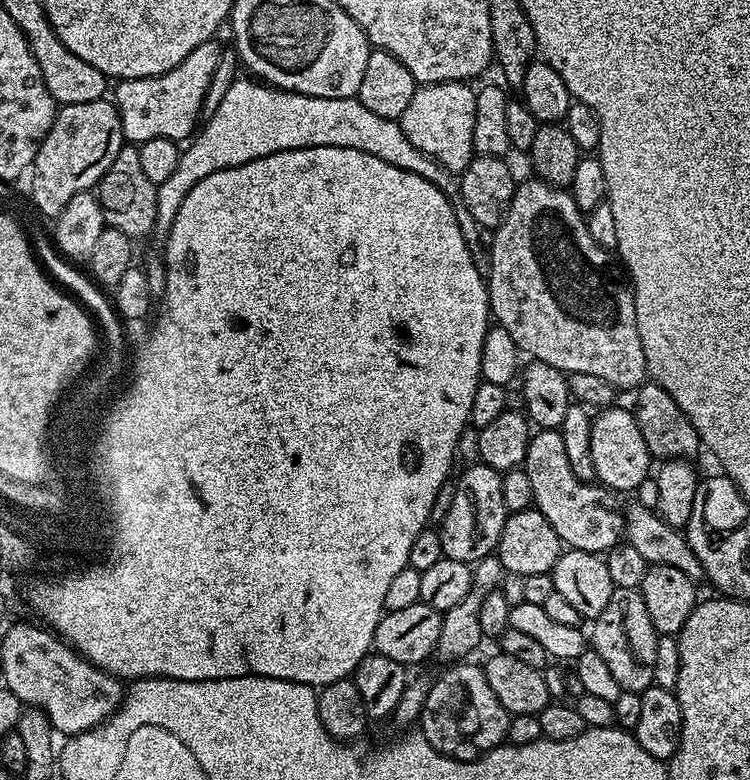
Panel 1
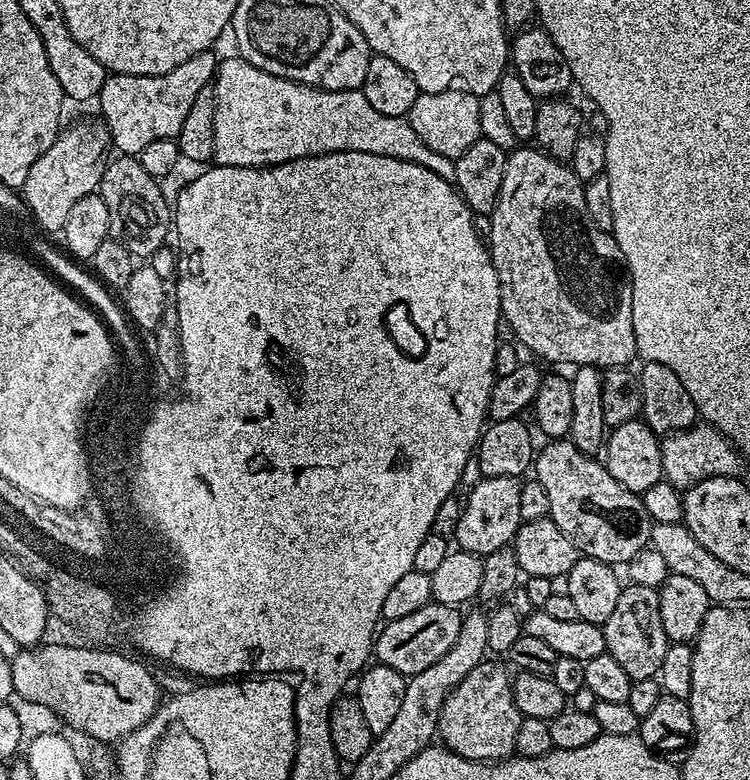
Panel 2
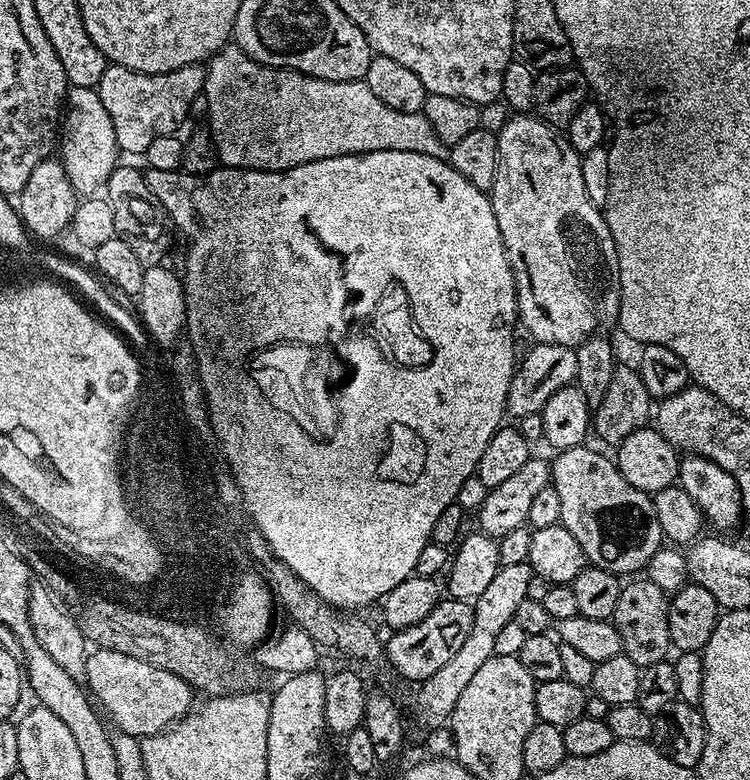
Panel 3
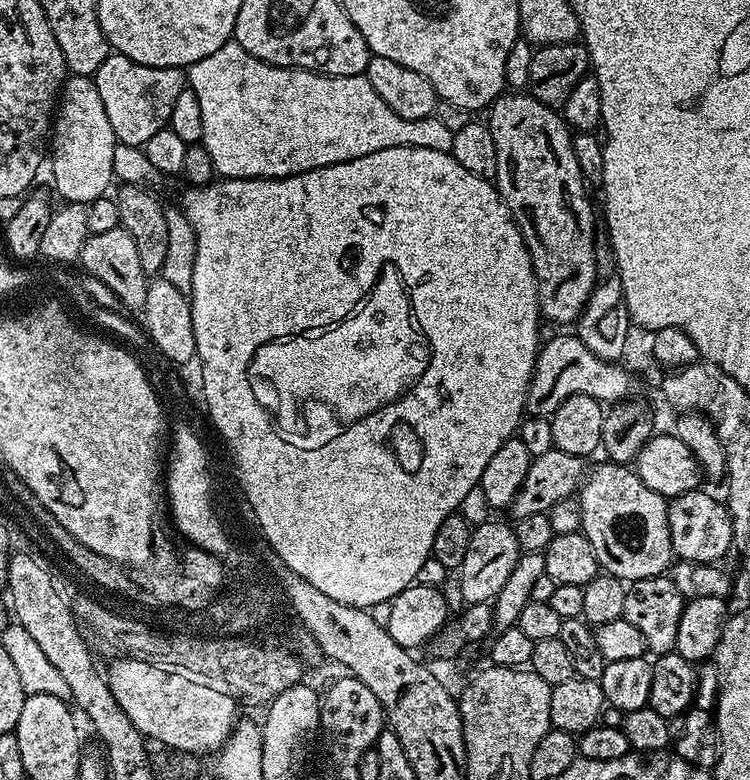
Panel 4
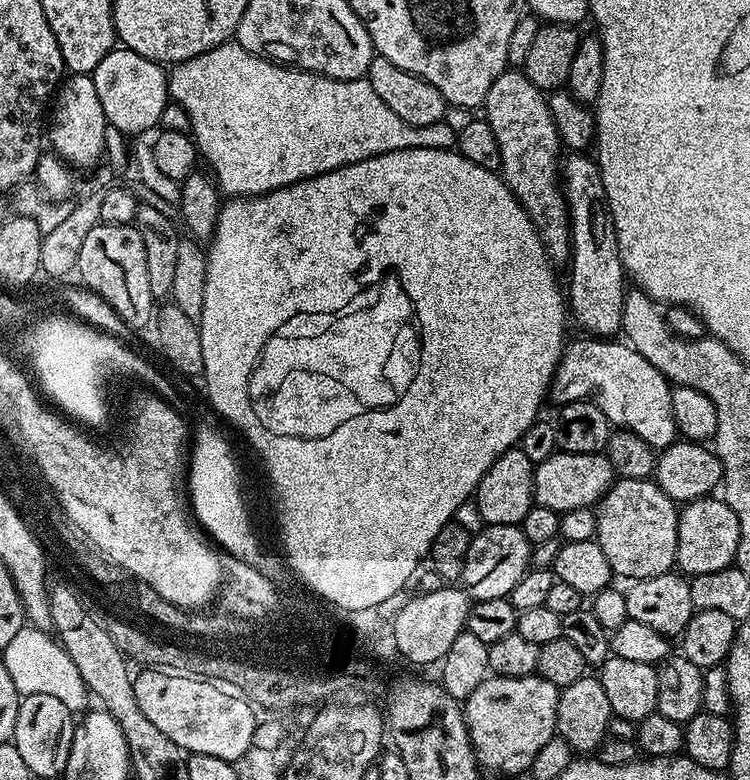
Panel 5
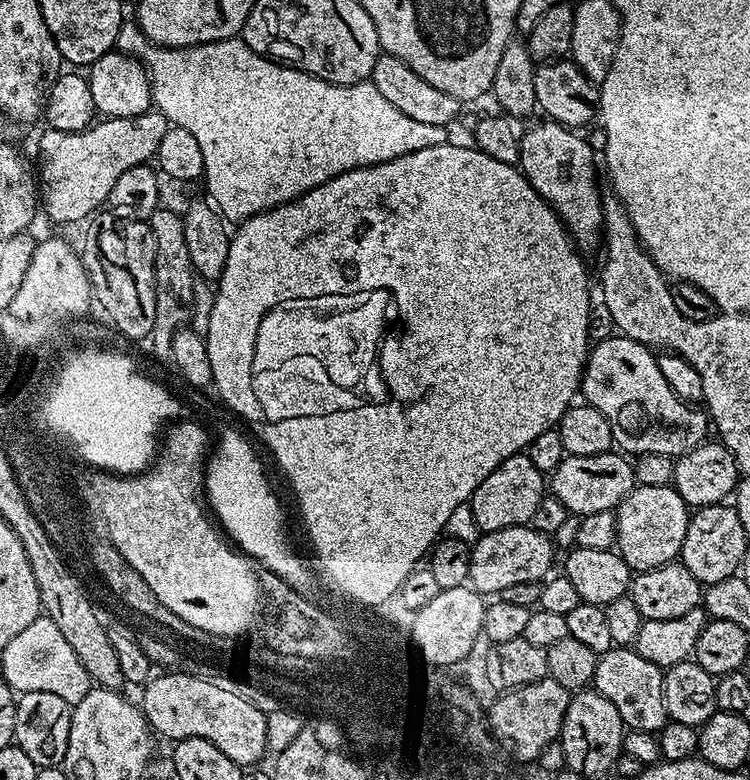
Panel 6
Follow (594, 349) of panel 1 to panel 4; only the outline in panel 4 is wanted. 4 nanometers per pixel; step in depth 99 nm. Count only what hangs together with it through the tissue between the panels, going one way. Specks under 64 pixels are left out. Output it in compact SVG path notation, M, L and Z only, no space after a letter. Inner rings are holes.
M505 91L499 98L490 105L492 117L487 125L490 134L494 134L494 145L498 150L498 170L494 177L496 189L500 191L500 196L504 199L504 205L510 210L513 222L520 228L522 238L528 247L528 253L532 259L532 269L536 275L536 285L538 286L538 298L540 299L540 314L545 321L553 320L556 324L570 325L577 319L588 301L588 297L596 288L598 275L596 276L596 224L598 228L598 216L592 213L592 204L588 201L588 192L584 189L584 176L580 173L580 160L576 157L576 148L572 145L573 133L567 124L564 123L563 115L555 108L547 108L542 102L538 102L527 91L511 92Z

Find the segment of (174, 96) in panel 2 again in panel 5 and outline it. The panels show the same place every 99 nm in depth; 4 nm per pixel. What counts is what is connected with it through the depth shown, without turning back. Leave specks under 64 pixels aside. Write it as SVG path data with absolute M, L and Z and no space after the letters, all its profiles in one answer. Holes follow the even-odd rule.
M116 46L106 54L106 58L102 58L102 62L98 62L90 75L102 102L102 111L111 127L123 132L125 137L133 138L139 132L148 132L159 125L163 111L170 103L165 65L142 58L142 54L134 54L134 50L129 48Z

